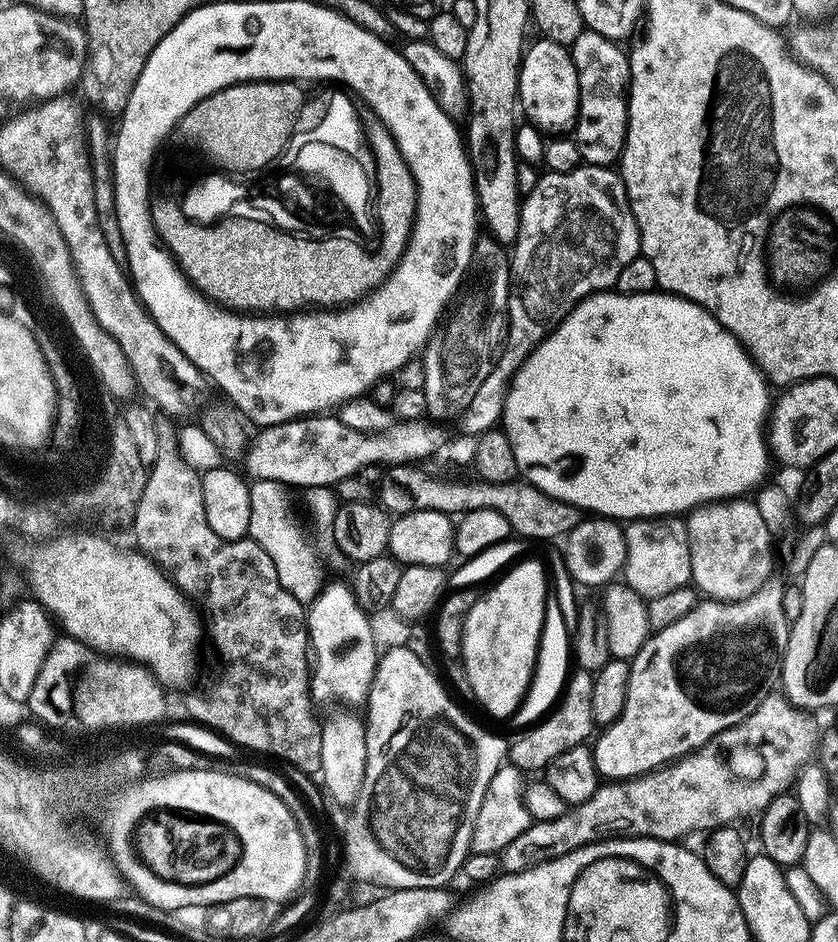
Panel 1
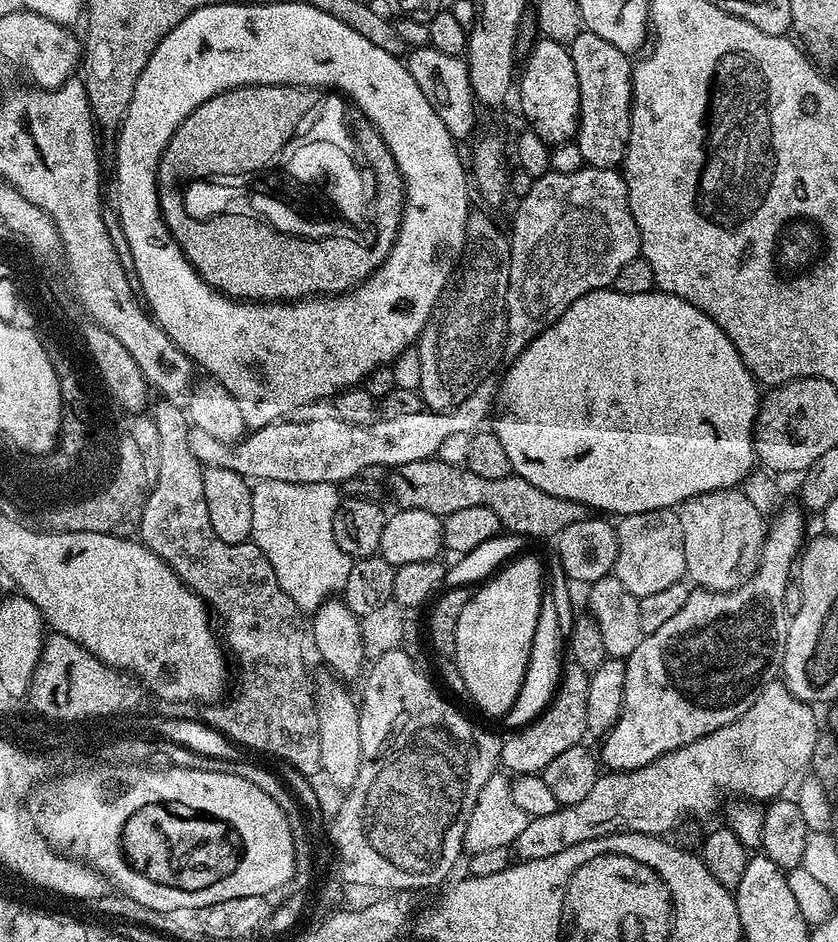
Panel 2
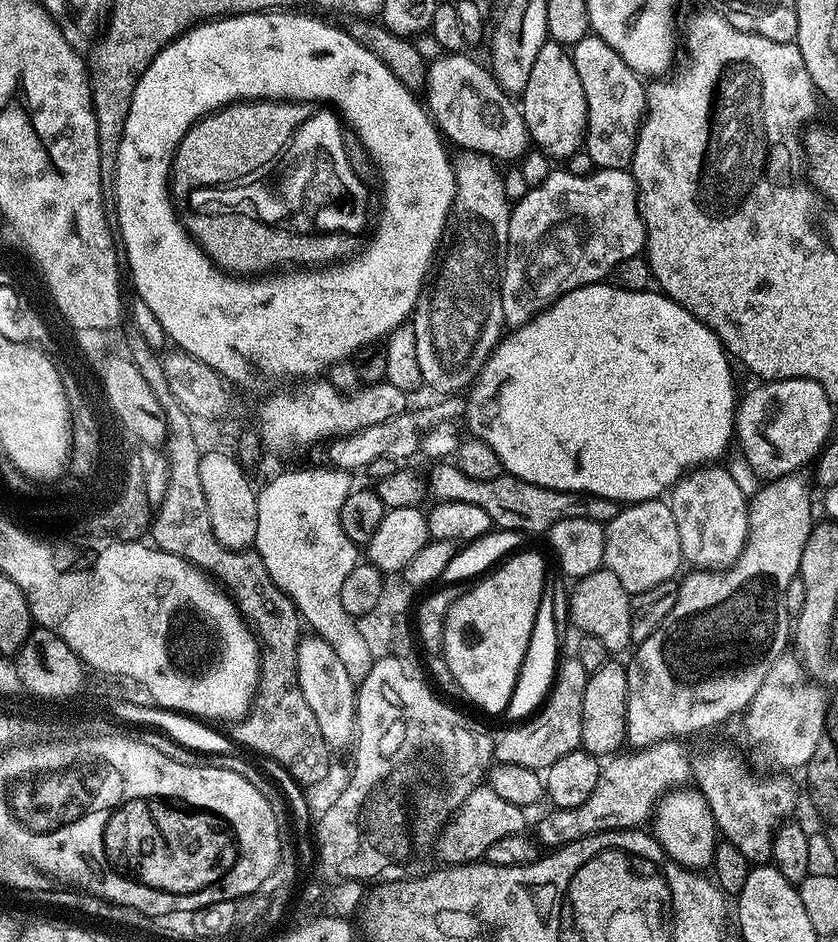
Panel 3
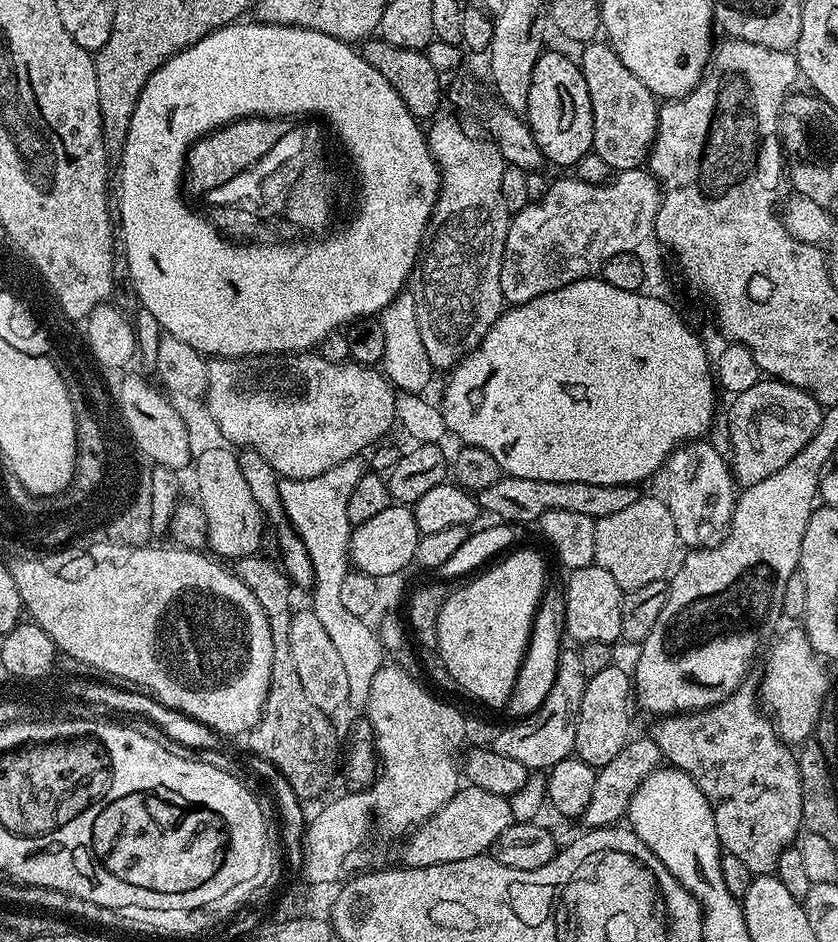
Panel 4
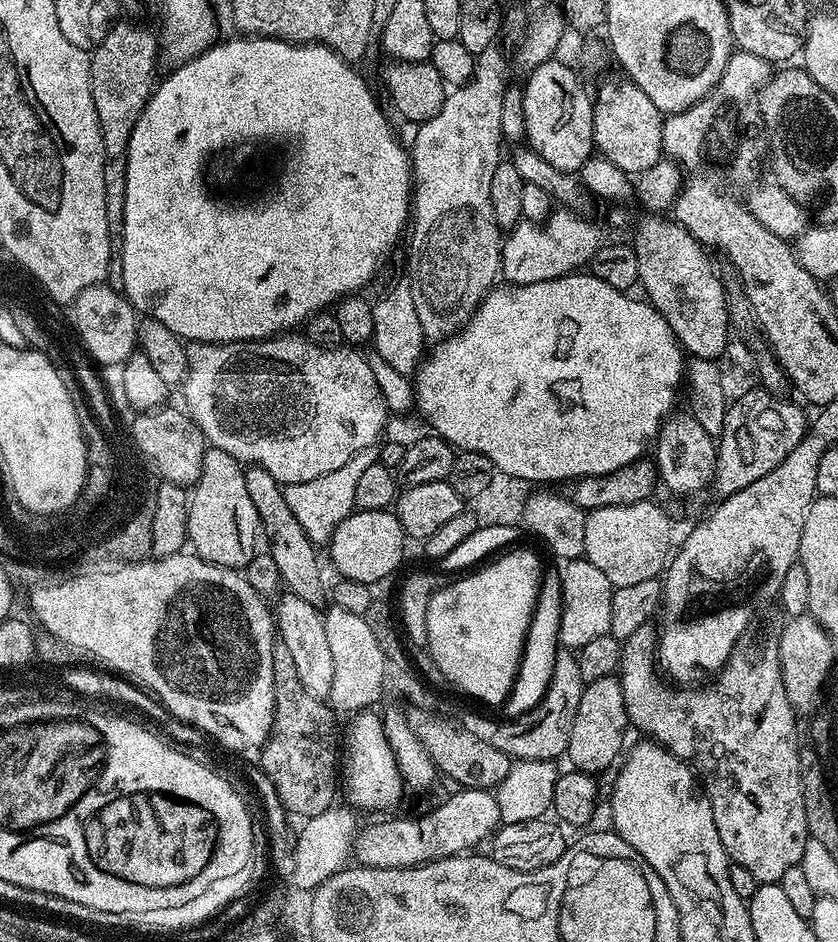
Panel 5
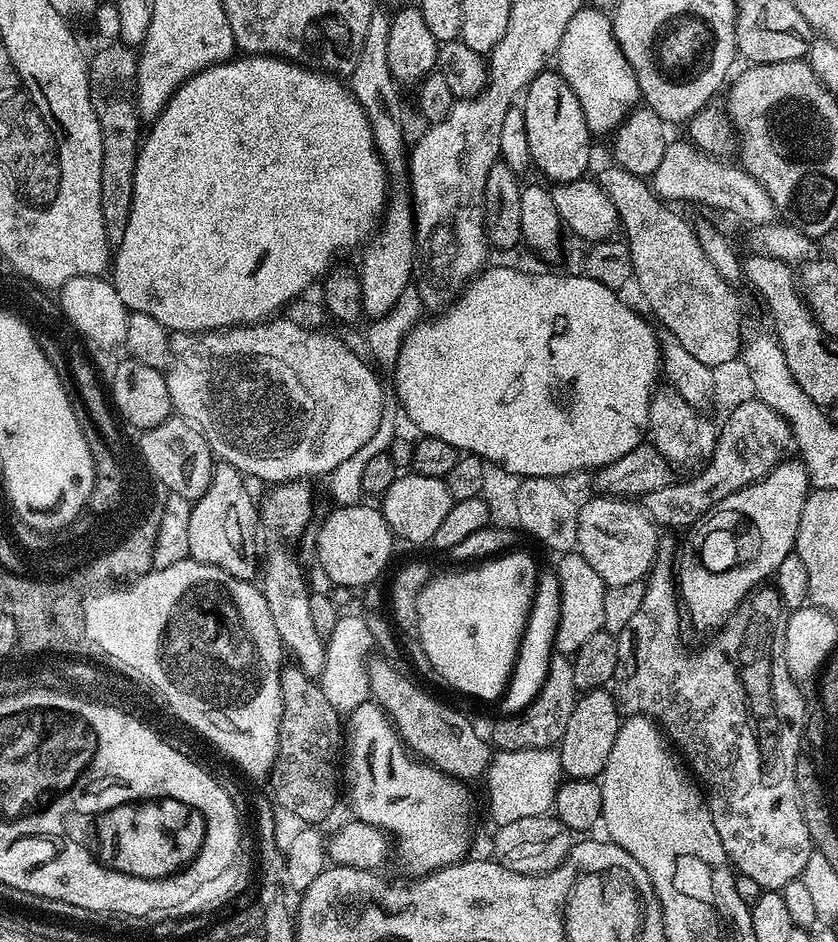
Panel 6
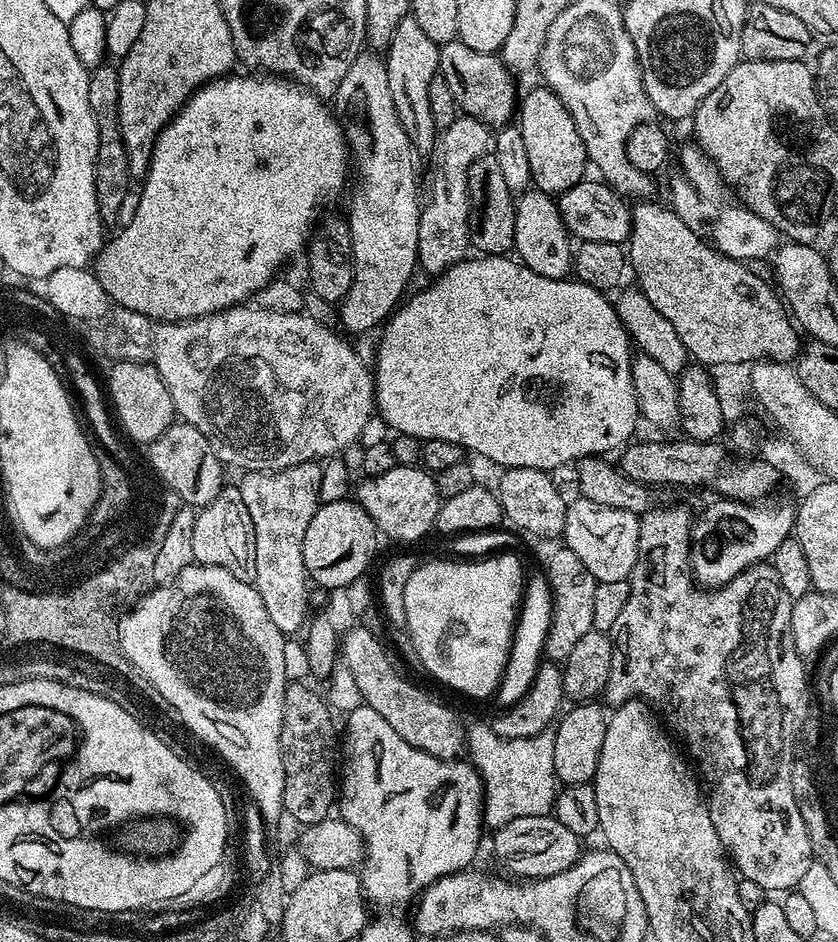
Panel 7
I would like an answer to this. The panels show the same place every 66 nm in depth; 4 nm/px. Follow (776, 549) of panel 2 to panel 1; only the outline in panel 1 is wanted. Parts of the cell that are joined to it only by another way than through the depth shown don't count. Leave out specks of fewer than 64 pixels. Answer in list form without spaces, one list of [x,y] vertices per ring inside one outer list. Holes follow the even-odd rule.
[[[765,586],[744,600],[728,603],[701,599],[686,618],[678,618],[674,626],[649,635],[642,650],[630,661],[632,669],[622,714],[591,745],[596,768],[605,781],[632,780],[697,752],[710,738],[742,722],[777,687],[790,621],[782,614],[780,599],[784,588],[772,587]]]

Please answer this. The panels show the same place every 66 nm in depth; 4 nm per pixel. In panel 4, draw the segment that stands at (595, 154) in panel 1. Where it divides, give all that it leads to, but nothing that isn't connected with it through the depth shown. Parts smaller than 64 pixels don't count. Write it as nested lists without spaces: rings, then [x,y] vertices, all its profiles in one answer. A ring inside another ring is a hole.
[[[589,42],[579,49],[578,63],[582,70],[582,78],[586,78],[586,90],[590,90],[590,106],[594,114],[594,142],[592,151],[596,152],[603,162],[606,162],[613,173],[625,172],[641,167],[647,161],[649,152],[652,151],[652,142],[656,137],[656,123],[660,117],[657,97],[651,90],[642,86],[630,70],[618,58],[612,45],[607,42]]]

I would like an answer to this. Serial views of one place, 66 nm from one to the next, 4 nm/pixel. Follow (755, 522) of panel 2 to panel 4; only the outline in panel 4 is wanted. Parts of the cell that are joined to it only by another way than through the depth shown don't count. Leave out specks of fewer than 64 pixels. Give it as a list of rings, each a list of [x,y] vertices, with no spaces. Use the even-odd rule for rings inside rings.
[[[691,441],[679,445],[661,464],[655,477],[674,521],[677,539],[691,549],[713,548],[724,538],[736,504],[736,483],[723,453],[711,441]]]

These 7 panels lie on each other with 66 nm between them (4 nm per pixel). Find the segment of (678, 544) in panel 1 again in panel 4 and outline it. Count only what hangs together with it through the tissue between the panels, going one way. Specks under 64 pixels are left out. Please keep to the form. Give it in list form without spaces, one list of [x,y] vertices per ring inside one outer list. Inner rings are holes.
[[[641,495],[633,504],[626,506],[626,510],[606,514],[606,518],[597,520],[594,526],[594,563],[609,572],[622,590],[665,579],[673,571],[678,547],[674,521],[665,501],[656,496]]]

